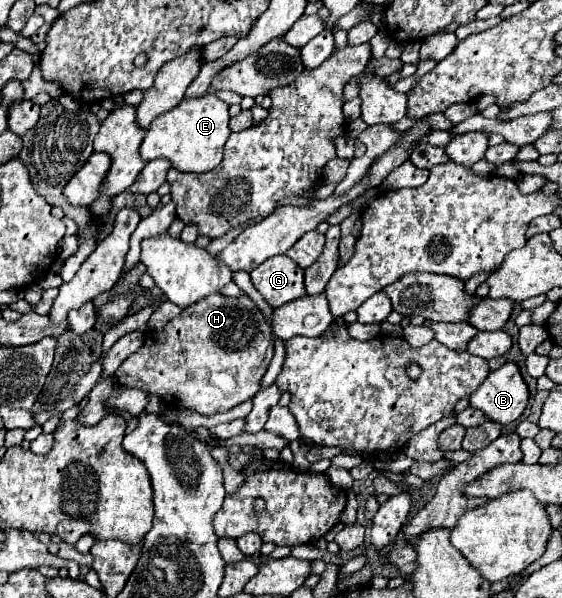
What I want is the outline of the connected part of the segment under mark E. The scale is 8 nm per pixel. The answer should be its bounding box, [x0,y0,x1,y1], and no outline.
[139,93,229,173]

